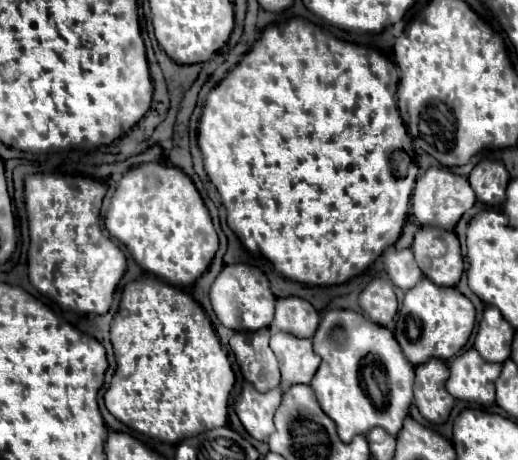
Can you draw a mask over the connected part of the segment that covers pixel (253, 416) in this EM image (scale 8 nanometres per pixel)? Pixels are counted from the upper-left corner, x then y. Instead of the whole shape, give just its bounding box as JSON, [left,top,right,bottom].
[236,383,282,441]

